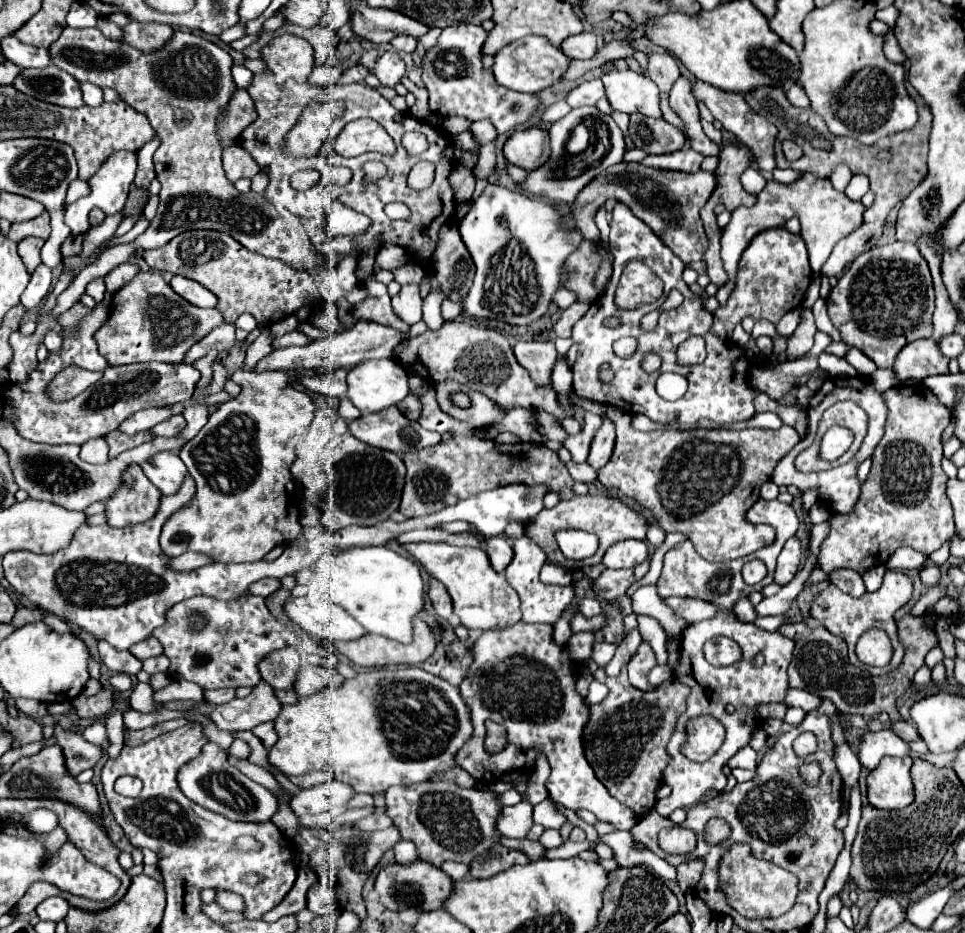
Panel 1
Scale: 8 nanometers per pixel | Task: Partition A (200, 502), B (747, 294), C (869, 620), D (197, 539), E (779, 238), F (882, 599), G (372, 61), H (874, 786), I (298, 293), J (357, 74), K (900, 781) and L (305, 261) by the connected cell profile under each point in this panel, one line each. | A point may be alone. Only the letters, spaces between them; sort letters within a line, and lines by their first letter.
A D
B E
C F
G
H K
I
J
L

